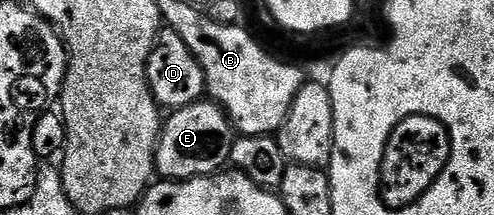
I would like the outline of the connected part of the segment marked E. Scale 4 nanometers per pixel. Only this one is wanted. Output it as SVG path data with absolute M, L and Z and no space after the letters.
M210 99L195 101L192 105L174 110L168 117L171 118L162 122L159 143L155 147L155 173L160 178L188 181L194 177L209 177L212 173L220 172L230 162L233 126L220 105Z

